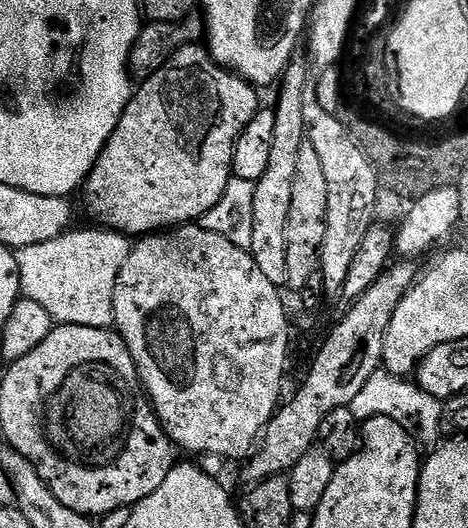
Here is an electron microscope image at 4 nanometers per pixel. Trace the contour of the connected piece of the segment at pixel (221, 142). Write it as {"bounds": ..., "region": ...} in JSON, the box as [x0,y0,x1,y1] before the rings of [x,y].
{"bounds":[82,43,262,239],"region":[[[196,43],[182,46],[169,61],[164,62],[164,66],[157,73],[150,75],[147,81],[133,92],[132,102],[126,107],[122,119],[118,119],[118,127],[114,127],[106,147],[98,155],[87,181],[84,182],[82,186],[84,205],[88,208],[89,215],[96,220],[93,222],[97,226],[111,229],[113,233],[123,233],[129,238],[139,239],[145,235],[175,229],[181,225],[196,223],[203,219],[206,211],[210,211],[210,207],[214,207],[218,203],[218,199],[222,199],[228,182],[233,178],[232,152],[236,146],[238,135],[246,127],[246,123],[250,123],[250,119],[254,119],[256,112],[262,108],[262,101],[256,93],[259,93],[257,86],[251,85],[236,73],[229,73],[227,69],[221,67],[212,58],[212,54],[208,52],[207,48]]]}

